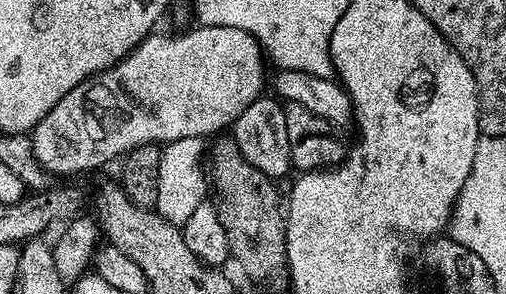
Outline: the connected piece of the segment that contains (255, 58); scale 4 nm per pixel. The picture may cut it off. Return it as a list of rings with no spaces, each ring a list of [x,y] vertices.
[[[197,24],[195,28],[190,30],[189,33],[182,34],[181,37],[163,37],[160,31],[149,33],[146,40],[140,41],[138,47],[134,47],[134,51],[126,54],[117,65],[111,65],[109,69],[104,69],[101,73],[95,73],[94,76],[87,77],[85,81],[78,83],[78,87],[74,87],[74,91],[66,94],[37,123],[35,129],[31,130],[30,133],[32,146],[34,147],[34,155],[45,171],[49,175],[61,173],[62,176],[68,177],[71,173],[88,173],[91,169],[103,170],[109,162],[115,162],[117,159],[123,158],[125,155],[131,153],[132,150],[138,149],[143,145],[167,143],[177,141],[183,137],[203,137],[208,139],[213,135],[223,134],[225,130],[232,126],[238,119],[238,115],[242,115],[242,111],[246,111],[246,107],[250,107],[250,103],[257,101],[265,92],[266,77],[264,81],[264,65],[266,66],[266,58],[258,42],[248,33],[238,31],[238,27],[214,27],[213,25]]]

